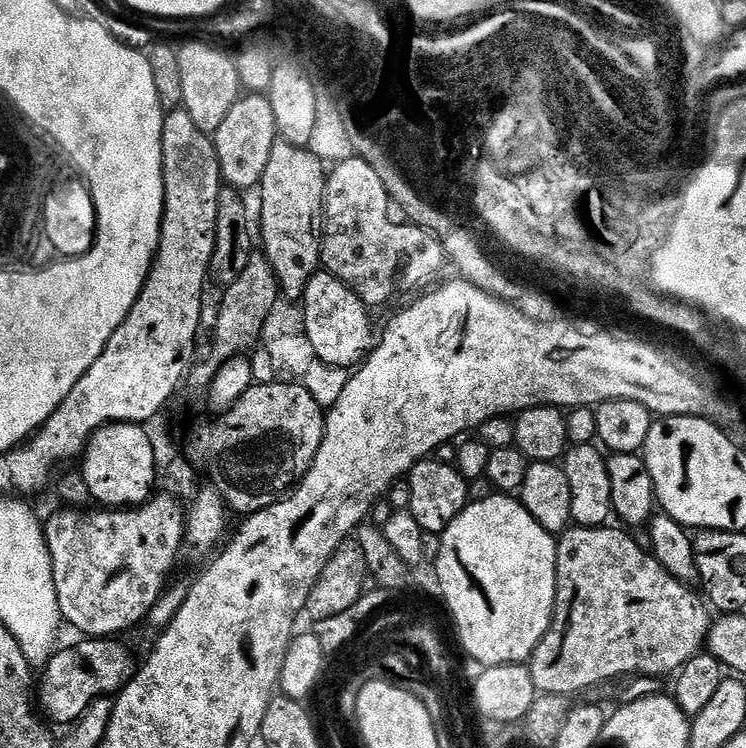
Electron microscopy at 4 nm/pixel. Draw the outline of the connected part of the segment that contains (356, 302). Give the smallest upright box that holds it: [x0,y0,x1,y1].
[300,270,374,369]

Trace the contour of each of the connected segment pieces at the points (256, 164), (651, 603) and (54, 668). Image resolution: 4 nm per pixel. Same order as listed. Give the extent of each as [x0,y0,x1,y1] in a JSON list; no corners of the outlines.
[[214,95,277,190],[530,526,710,698],[38,638,134,726]]

